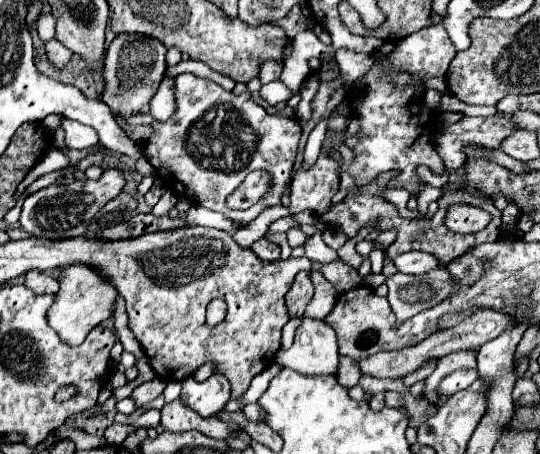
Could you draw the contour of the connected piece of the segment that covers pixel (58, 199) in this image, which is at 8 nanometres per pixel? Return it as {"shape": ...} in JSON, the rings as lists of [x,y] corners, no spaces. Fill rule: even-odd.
{"shape":[[[107,167],[107,169],[103,169],[101,179],[97,179],[97,181],[83,179],[83,181],[73,181],[69,185],[49,185],[45,189],[39,189],[37,193],[31,193],[23,201],[19,223],[33,237],[45,237],[45,239],[53,239],[53,241],[83,237],[87,233],[87,227],[93,223],[95,213],[105,203],[115,199],[123,191],[125,183],[127,181],[125,181],[125,175],[121,169]]]}

